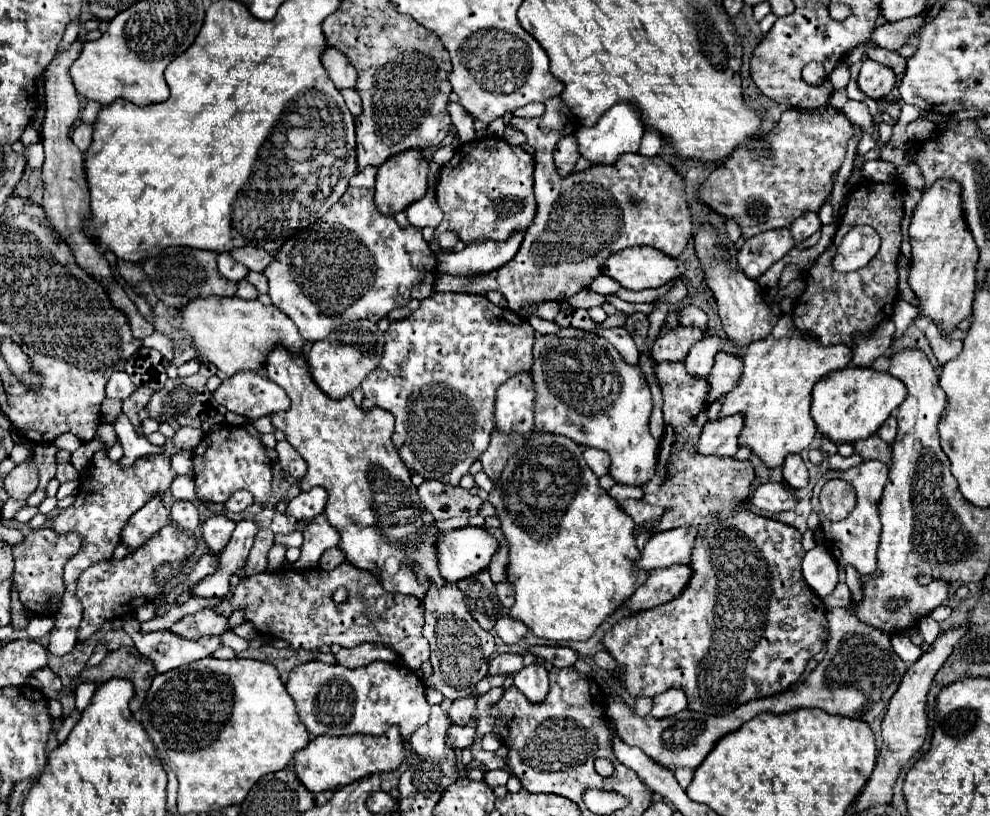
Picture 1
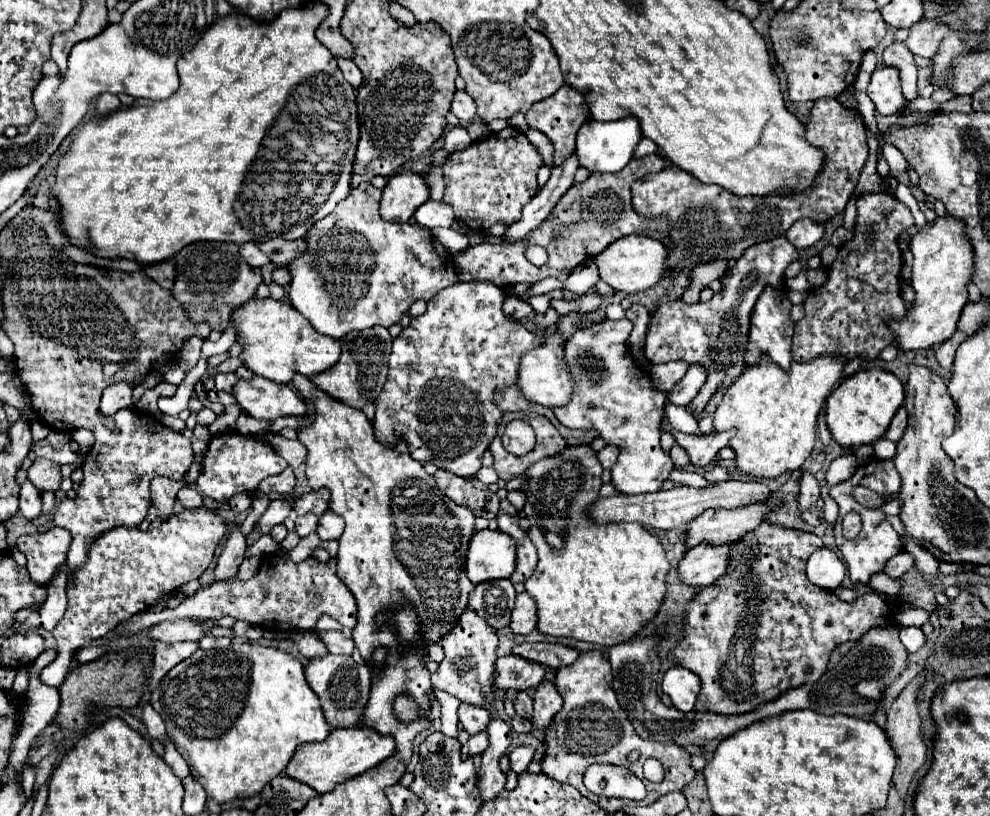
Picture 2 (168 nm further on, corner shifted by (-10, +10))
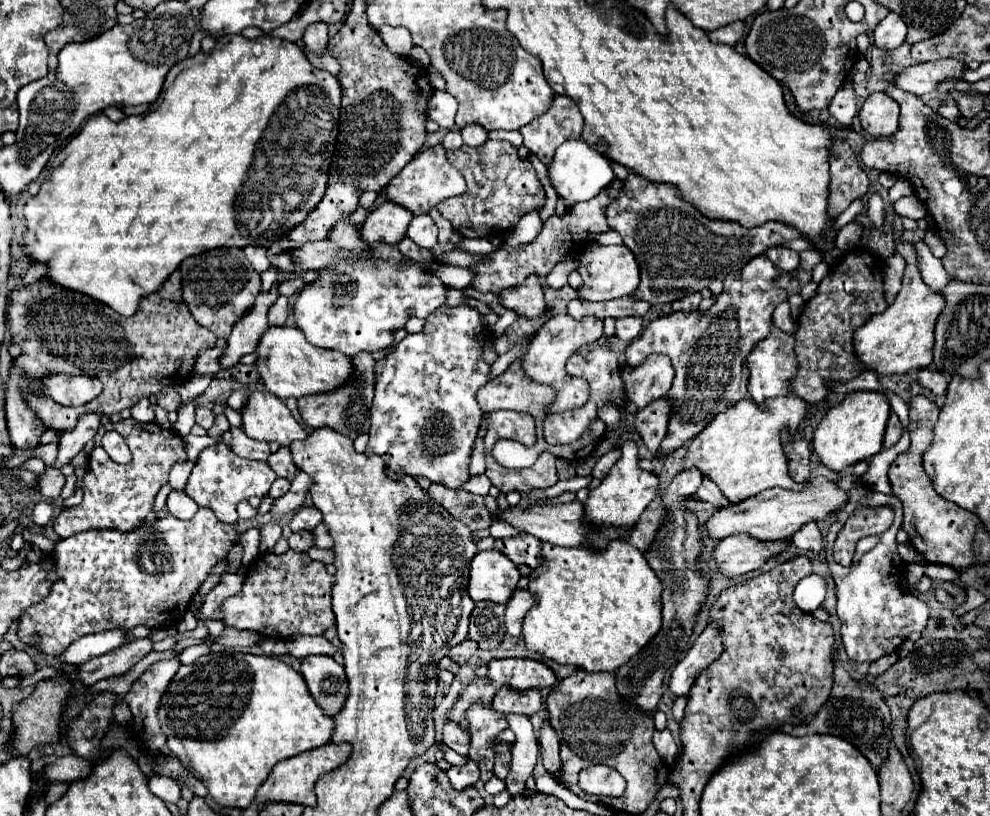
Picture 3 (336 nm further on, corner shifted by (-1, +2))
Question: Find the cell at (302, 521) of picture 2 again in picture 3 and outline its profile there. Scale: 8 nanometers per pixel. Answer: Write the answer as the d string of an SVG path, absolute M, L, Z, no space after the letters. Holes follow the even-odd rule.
M294 532L290 538L288 538L288 544L294 552L306 552L314 546L314 536L310 532Z

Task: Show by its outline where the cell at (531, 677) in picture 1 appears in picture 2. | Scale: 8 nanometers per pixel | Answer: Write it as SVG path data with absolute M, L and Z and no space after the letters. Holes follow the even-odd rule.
M543 680L535 690L533 690L533 736L543 740L543 730L551 722L553 714L563 706L563 698L555 688L553 680Z

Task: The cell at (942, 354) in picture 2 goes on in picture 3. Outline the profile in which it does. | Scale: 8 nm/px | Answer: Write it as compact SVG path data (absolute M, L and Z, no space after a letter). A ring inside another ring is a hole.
M924 368L916 374L916 380L922 388L928 388L932 394L936 396L944 396L946 394L946 388L948 388L948 376L946 374L940 374L938 370L930 370L930 368Z

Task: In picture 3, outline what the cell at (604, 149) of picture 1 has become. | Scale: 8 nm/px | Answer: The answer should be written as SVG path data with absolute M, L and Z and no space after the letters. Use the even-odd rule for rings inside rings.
M572 140L572 142L564 142L562 146L558 146L554 160L548 166L548 178L550 178L556 194L564 200L566 208L570 208L576 202L584 202L584 200L598 196L600 190L610 186L610 182L614 180L614 172L610 168L610 164L612 162L604 154L600 154L596 148L588 146L582 140Z

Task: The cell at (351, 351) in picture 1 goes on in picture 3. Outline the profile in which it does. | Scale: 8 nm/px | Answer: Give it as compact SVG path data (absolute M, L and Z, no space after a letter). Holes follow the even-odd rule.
M362 352L354 358L356 366L356 378L342 386L340 390L334 390L332 394L316 394L312 398L300 398L298 400L298 412L302 420L310 428L322 428L328 426L350 440L356 440L358 434L366 434L370 430L370 406L374 396L374 358L368 352Z

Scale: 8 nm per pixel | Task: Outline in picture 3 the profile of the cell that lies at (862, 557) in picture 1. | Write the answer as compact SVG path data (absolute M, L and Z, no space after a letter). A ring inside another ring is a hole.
M866 488L852 490L852 502L836 514L836 522L830 526L826 536L826 560L836 582L840 618L840 634L846 654L854 662L874 662L880 656L892 654L912 632L922 632L928 622L928 606L916 596L916 592L906 594L902 590L906 562L898 556L896 550L896 532L902 526L902 502L896 496L886 496L880 492L870 492ZM862 506L890 506L894 510L894 524L882 536L866 536L856 544L856 554L852 566L844 568L832 560L832 540L844 528L848 516L852 516Z

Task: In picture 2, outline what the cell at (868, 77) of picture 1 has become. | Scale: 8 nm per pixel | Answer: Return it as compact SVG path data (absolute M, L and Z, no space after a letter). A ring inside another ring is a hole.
M881 66L871 74L871 82L867 88L867 96L875 102L877 112L883 116L895 114L903 110L905 98L901 94L899 72L893 66Z

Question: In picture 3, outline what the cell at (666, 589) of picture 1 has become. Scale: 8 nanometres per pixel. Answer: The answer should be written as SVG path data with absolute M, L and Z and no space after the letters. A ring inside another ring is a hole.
M740 534L720 540L718 548L714 550L714 560L726 576L740 576L758 570L770 558L786 552L786 548L786 540L760 542L748 534Z

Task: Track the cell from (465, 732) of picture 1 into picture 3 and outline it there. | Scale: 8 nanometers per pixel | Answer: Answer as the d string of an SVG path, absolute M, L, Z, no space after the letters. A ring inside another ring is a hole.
M468 760L468 764L464 766L452 766L448 770L448 778L450 778L450 784L460 792L460 790L466 790L470 786L474 786L478 780L480 780L480 774L478 774L478 766L476 762Z

